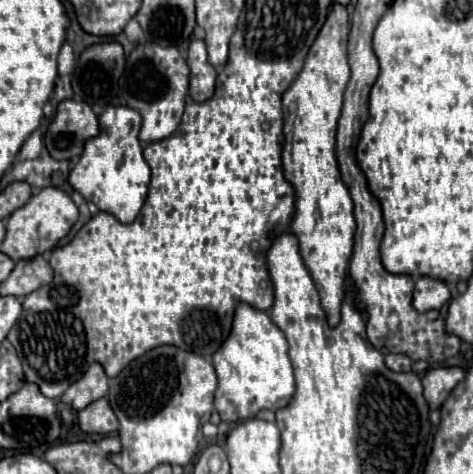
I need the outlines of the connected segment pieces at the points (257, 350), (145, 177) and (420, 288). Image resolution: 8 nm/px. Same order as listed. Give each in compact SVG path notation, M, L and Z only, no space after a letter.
M247 303L237 305L231 335L213 355L213 365L219 377L215 409L219 411L221 421L235 423L239 419L253 417L261 409L277 411L285 407L295 393L293 367L287 355L287 339L283 331L265 311L259 311Z
M107 107L99 117L99 123L101 131L87 141L83 155L69 173L69 183L85 197L85 201L93 201L99 211L111 213L121 223L131 223L145 203L151 175L139 143L141 115L131 107Z
M419 277L415 283L413 291L413 307L419 313L431 311L431 309L441 309L449 301L449 289L443 281L431 279L431 277Z

